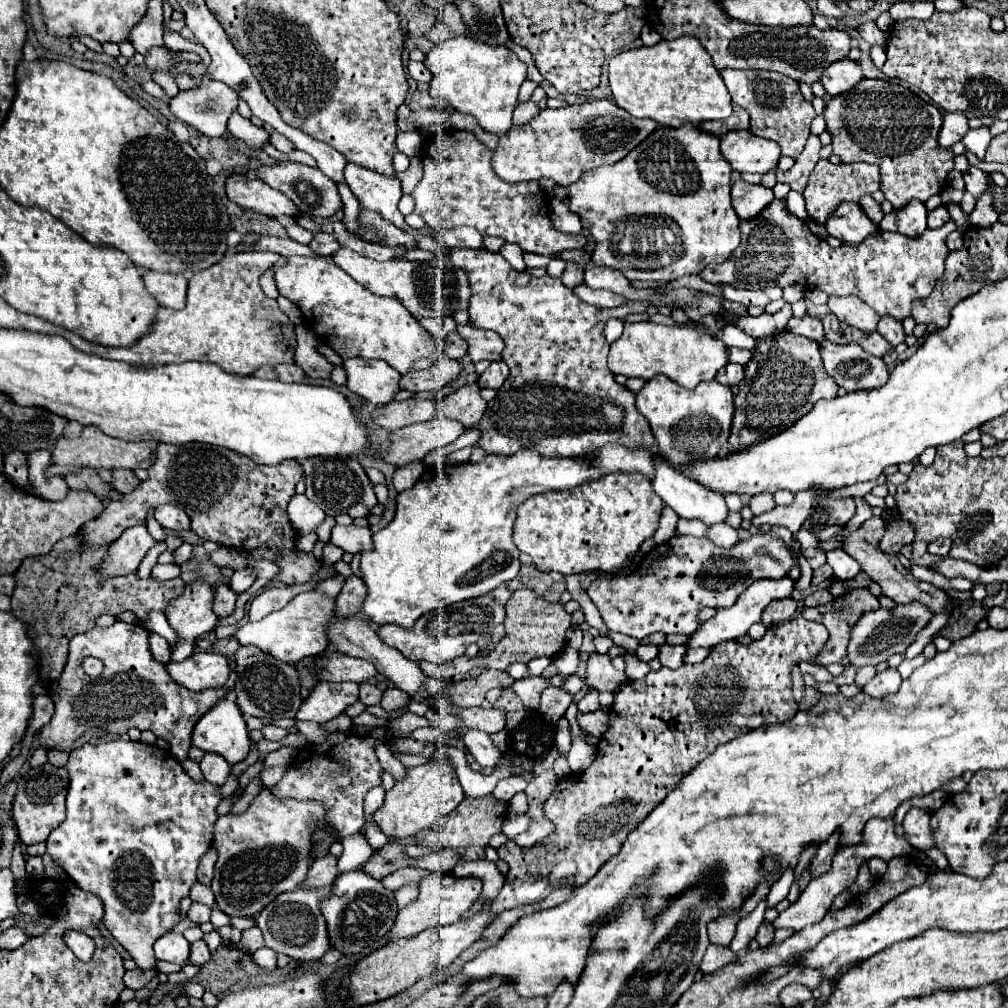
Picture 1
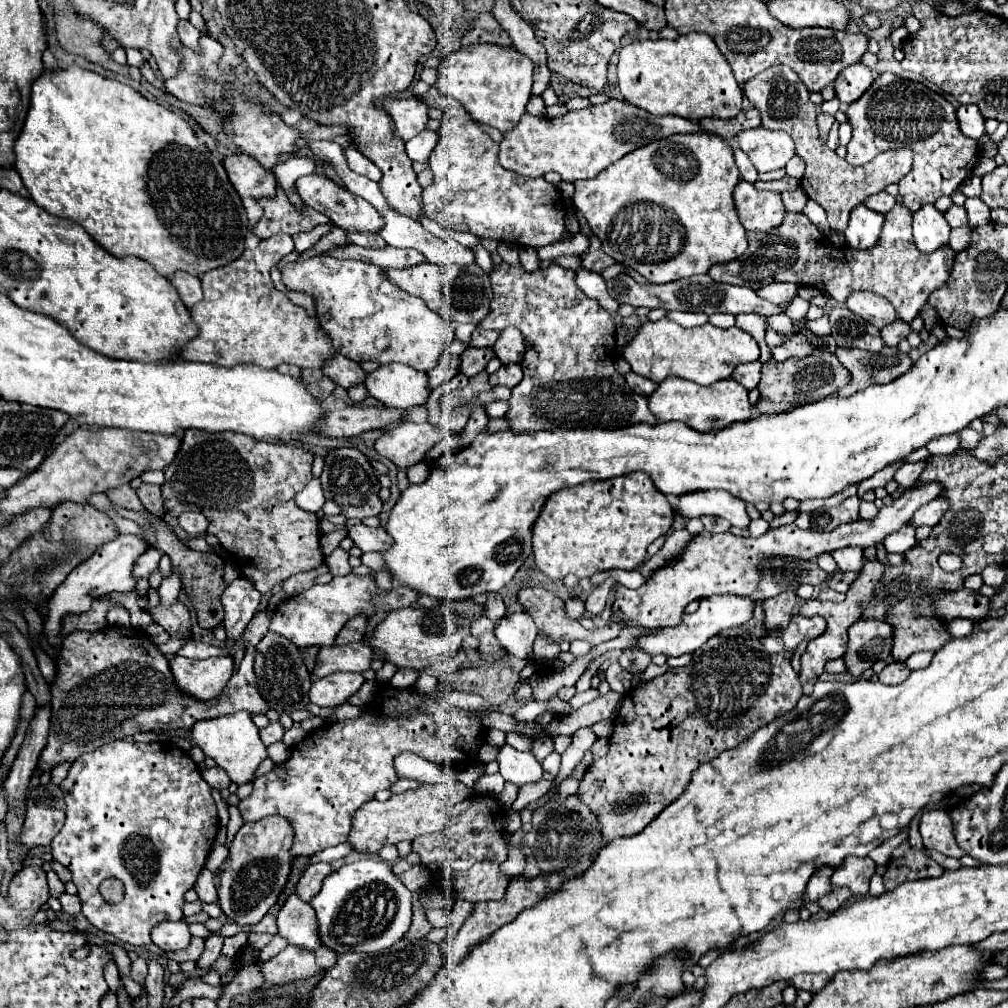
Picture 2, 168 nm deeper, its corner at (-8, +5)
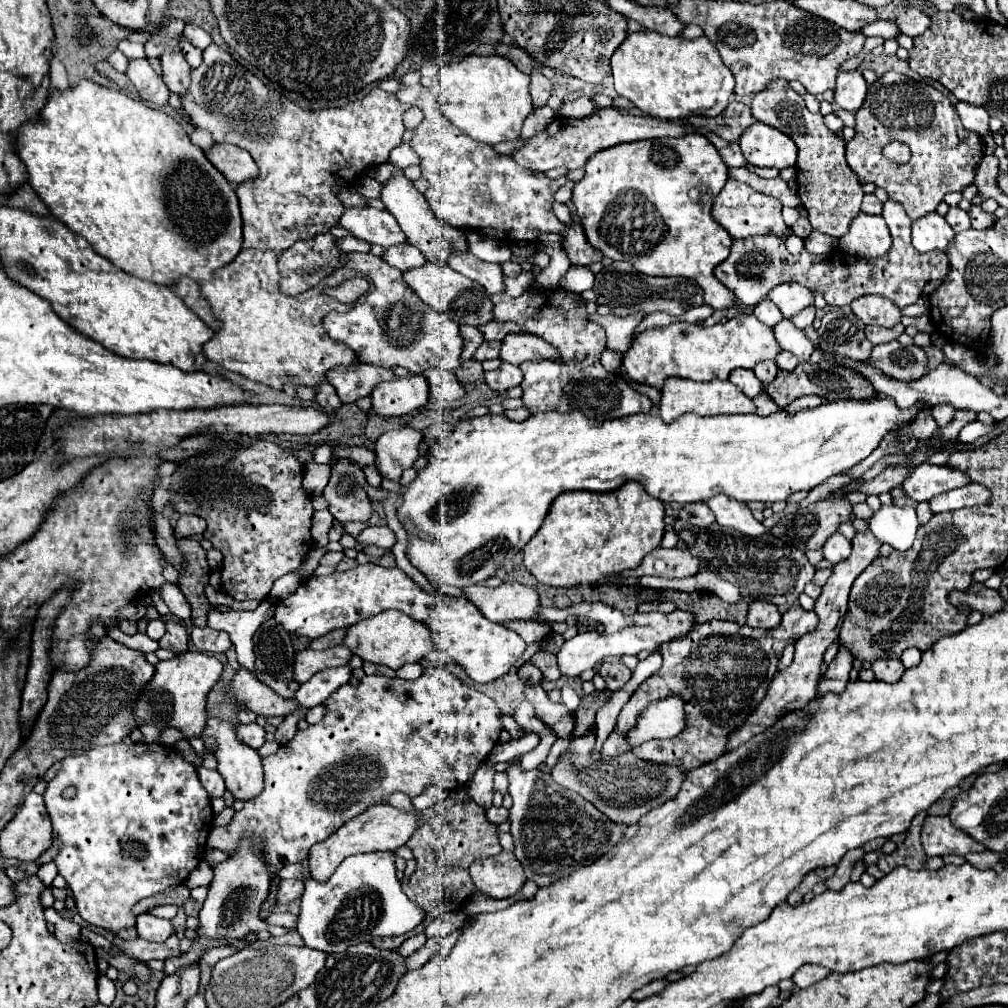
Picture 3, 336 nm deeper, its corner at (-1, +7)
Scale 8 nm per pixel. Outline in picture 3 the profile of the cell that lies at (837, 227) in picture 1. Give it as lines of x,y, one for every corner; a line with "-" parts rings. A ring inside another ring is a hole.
860,213
852,221
850,231
838,243
844,253
854,257
882,257
888,253
892,237
886,221
880,215

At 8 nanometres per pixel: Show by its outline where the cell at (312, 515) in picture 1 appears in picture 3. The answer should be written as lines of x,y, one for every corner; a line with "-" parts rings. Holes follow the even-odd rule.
308,463
304,465
304,489
310,495
322,495
326,481
330,479
330,465

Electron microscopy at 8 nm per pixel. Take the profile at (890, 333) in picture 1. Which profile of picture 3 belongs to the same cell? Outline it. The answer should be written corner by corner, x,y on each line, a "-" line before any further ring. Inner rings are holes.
898,323
898,325
890,327
890,329
886,329
886,327
872,327
872,325
870,325
870,327
864,329
864,333
866,333
866,337
872,341
872,345
890,343
890,341
898,339
898,337
904,333
904,325

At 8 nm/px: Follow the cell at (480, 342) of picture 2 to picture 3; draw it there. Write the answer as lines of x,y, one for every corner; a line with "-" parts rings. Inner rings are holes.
490,321
488,325
482,325
480,329
484,331
484,339
486,339
486,341
504,339
504,337
510,335
510,333
522,333
522,331
518,329
518,325
514,325
514,323
498,323
498,321

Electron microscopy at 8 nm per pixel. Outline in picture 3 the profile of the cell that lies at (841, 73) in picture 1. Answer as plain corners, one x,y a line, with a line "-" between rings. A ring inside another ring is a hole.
840,71
836,79
836,103
838,107
856,113
866,99
868,83
860,71

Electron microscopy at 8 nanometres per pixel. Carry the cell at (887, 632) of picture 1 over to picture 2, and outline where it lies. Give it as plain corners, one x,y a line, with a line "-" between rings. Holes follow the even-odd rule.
859,619
849,627
849,645
845,653
847,671
861,675
875,661
885,661
893,649
893,625
879,619

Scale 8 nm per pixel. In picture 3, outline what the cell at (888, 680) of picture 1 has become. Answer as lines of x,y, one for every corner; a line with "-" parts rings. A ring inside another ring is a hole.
878,659
872,663
872,671
876,679
884,683
898,683
904,673
904,665
900,659

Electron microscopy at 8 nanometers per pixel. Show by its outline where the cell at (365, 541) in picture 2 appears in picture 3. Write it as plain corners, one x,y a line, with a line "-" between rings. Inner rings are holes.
366,527
360,537
358,537
358,543
360,545
366,545
366,543
374,543
382,549
392,549
394,543
396,543
396,535
390,527

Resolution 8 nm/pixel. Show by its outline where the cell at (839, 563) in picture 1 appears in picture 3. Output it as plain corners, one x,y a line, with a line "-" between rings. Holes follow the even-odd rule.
834,533
826,539
824,547
822,547
822,553
824,553
824,559
830,561
832,565
844,561
848,555
850,555
850,549
852,549
852,543
842,535
842,533

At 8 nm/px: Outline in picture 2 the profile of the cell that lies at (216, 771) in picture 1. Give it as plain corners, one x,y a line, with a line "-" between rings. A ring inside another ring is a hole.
211,767
211,769
205,769
203,771
203,779
211,785
211,787
215,787
215,789
227,789
229,785
231,785
231,779
229,779
229,775
225,773
225,769
221,769
221,767

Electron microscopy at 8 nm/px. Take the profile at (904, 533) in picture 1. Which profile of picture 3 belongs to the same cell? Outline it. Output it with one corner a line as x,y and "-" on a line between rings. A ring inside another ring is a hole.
970,483
966,487
942,493
938,497
932,497
930,499
930,509
932,509
932,513
940,513
940,511
962,509
962,507
984,505
986,501
990,501
990,491
986,489
986,485

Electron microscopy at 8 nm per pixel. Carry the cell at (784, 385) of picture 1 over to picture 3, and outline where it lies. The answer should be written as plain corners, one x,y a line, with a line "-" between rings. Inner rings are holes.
816,365
816,375
788,375
784,371
778,373
778,377
770,383
764,385
764,391
776,401
778,407
786,407
790,405
794,399
802,397
802,395
820,395
826,397
828,401
842,401
842,399
866,399
866,397
876,397
876,389
870,385
870,381
866,381
866,377
858,375
858,371
850,371
846,367
830,367
830,365

